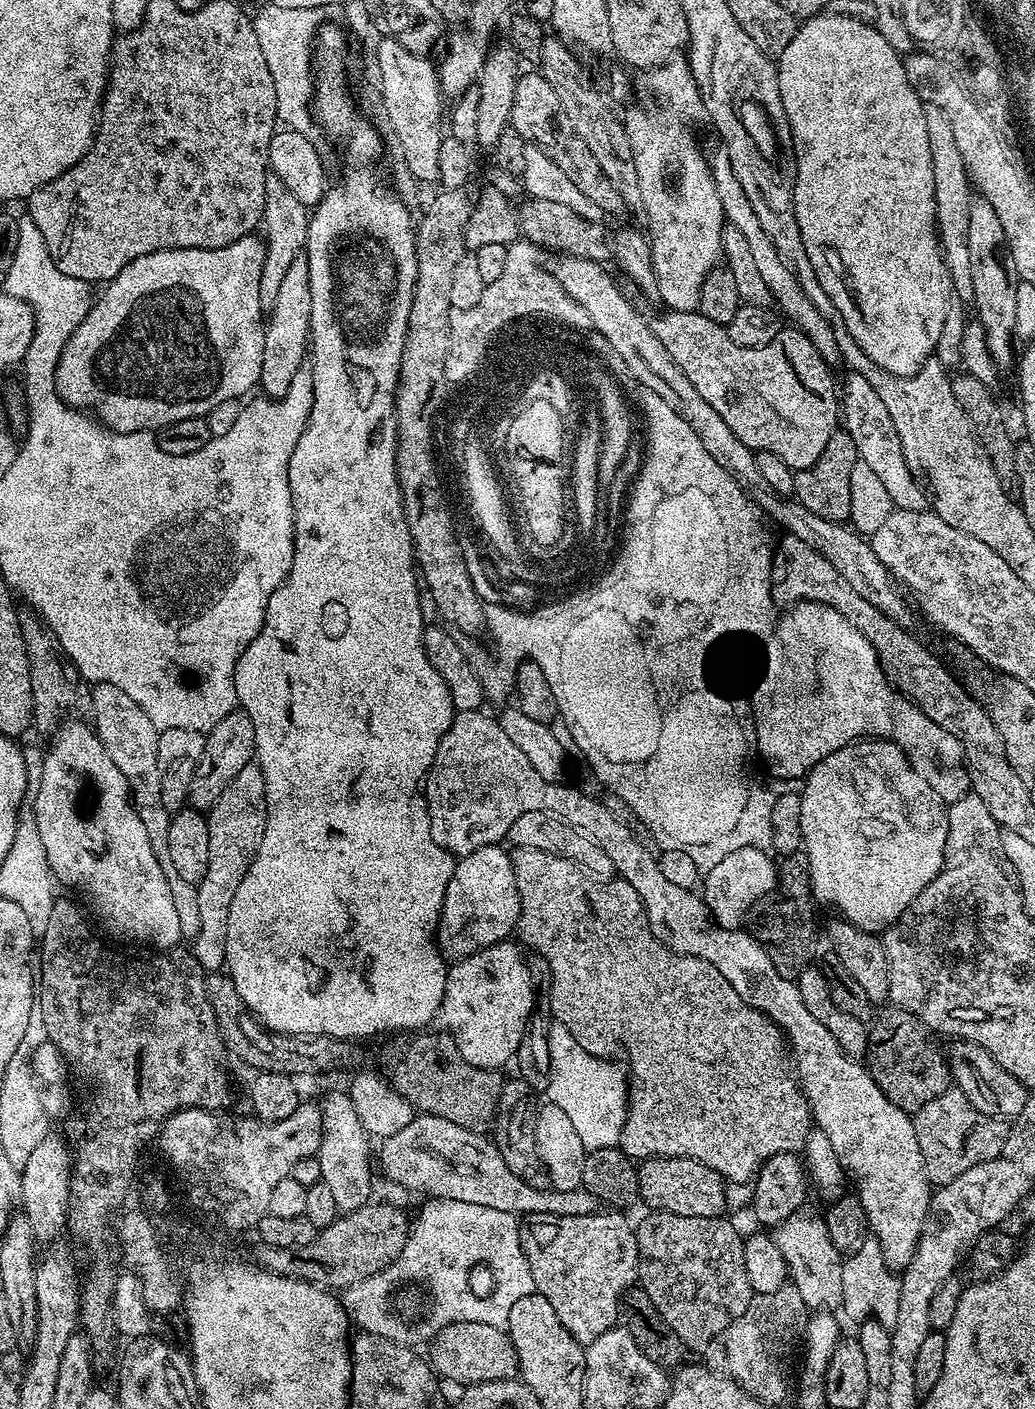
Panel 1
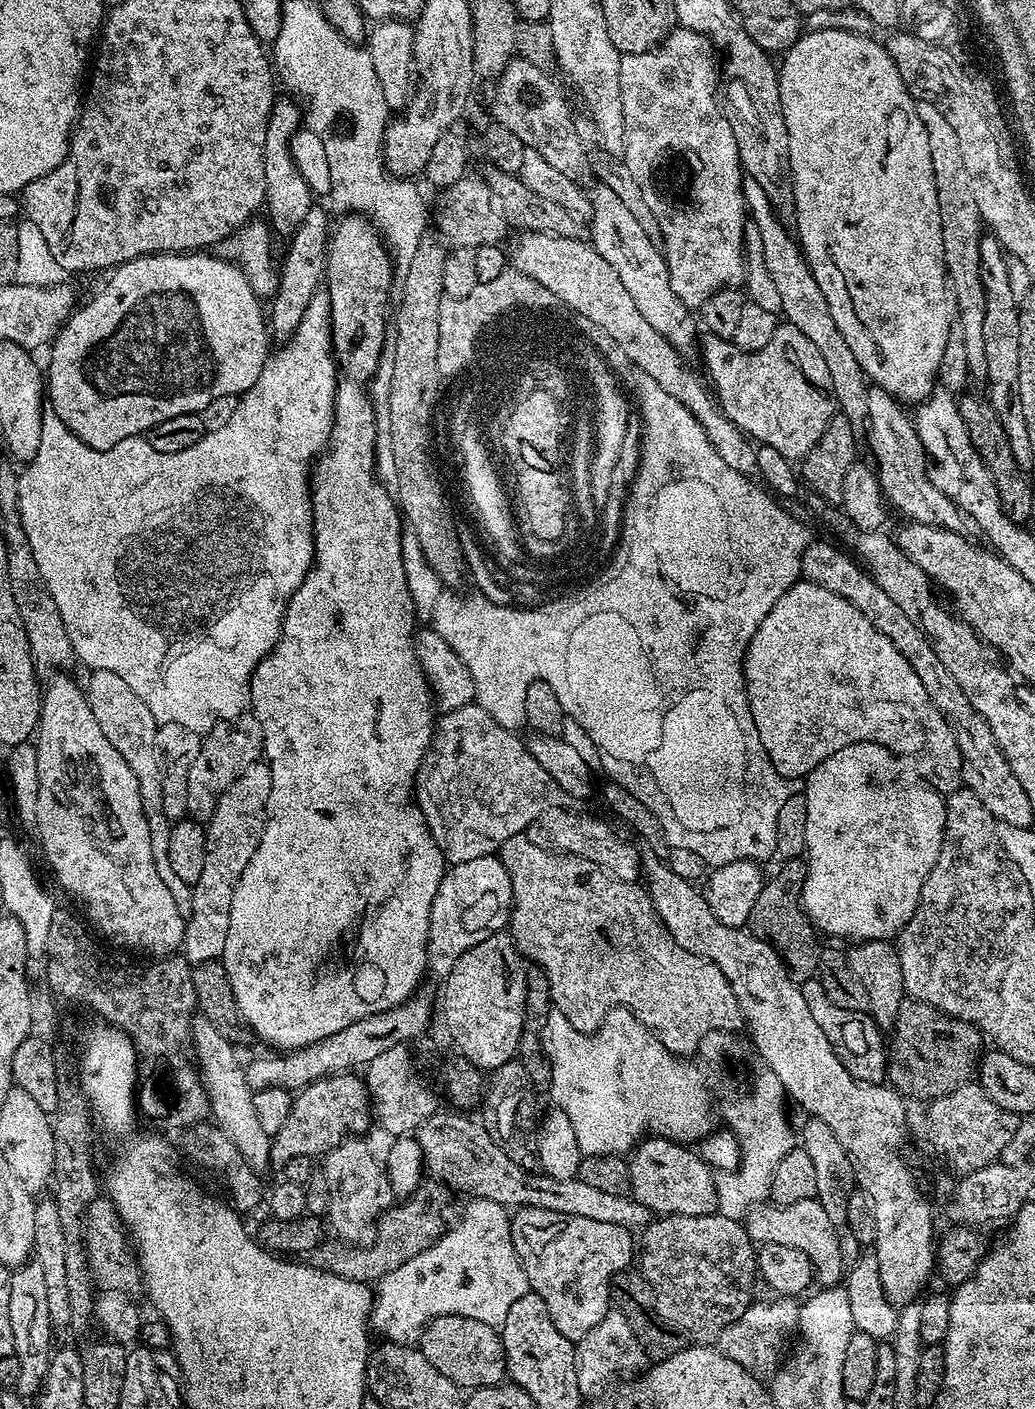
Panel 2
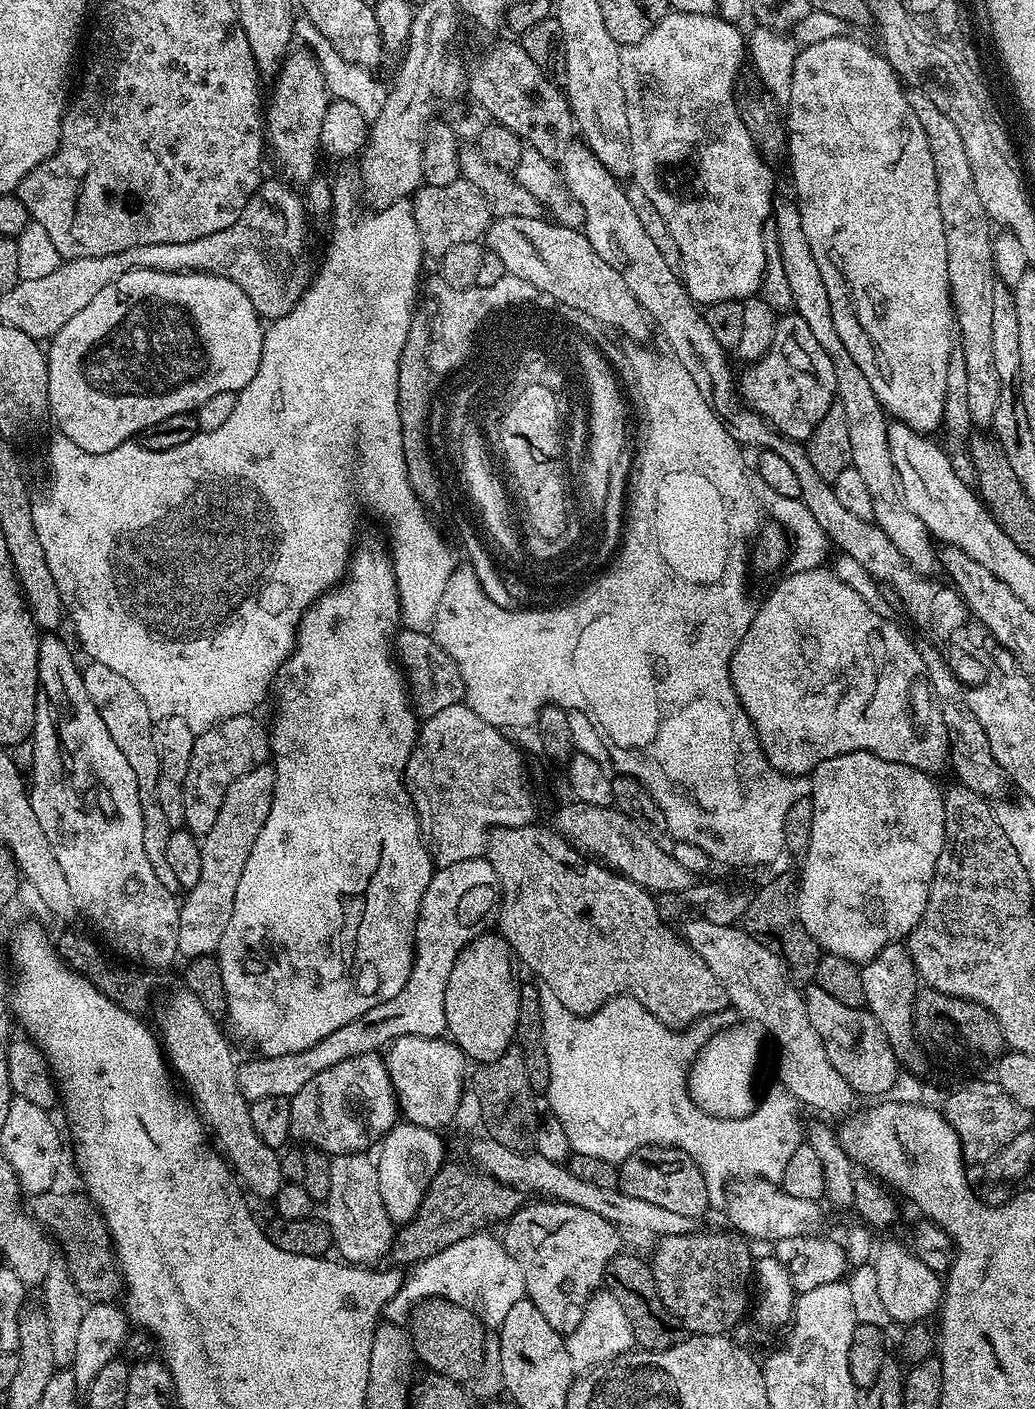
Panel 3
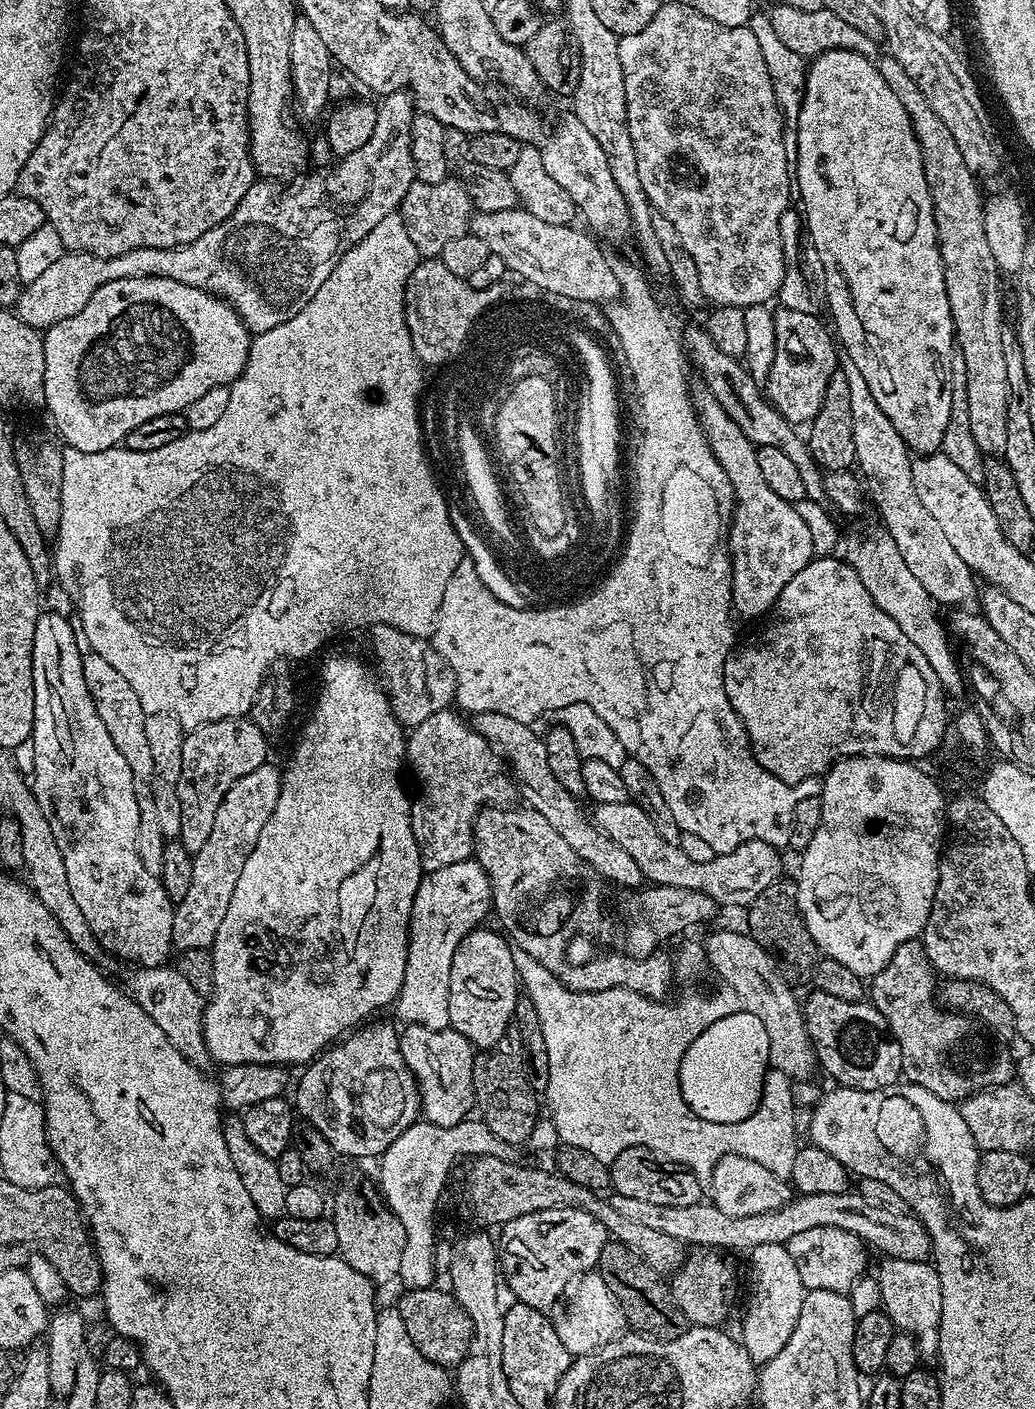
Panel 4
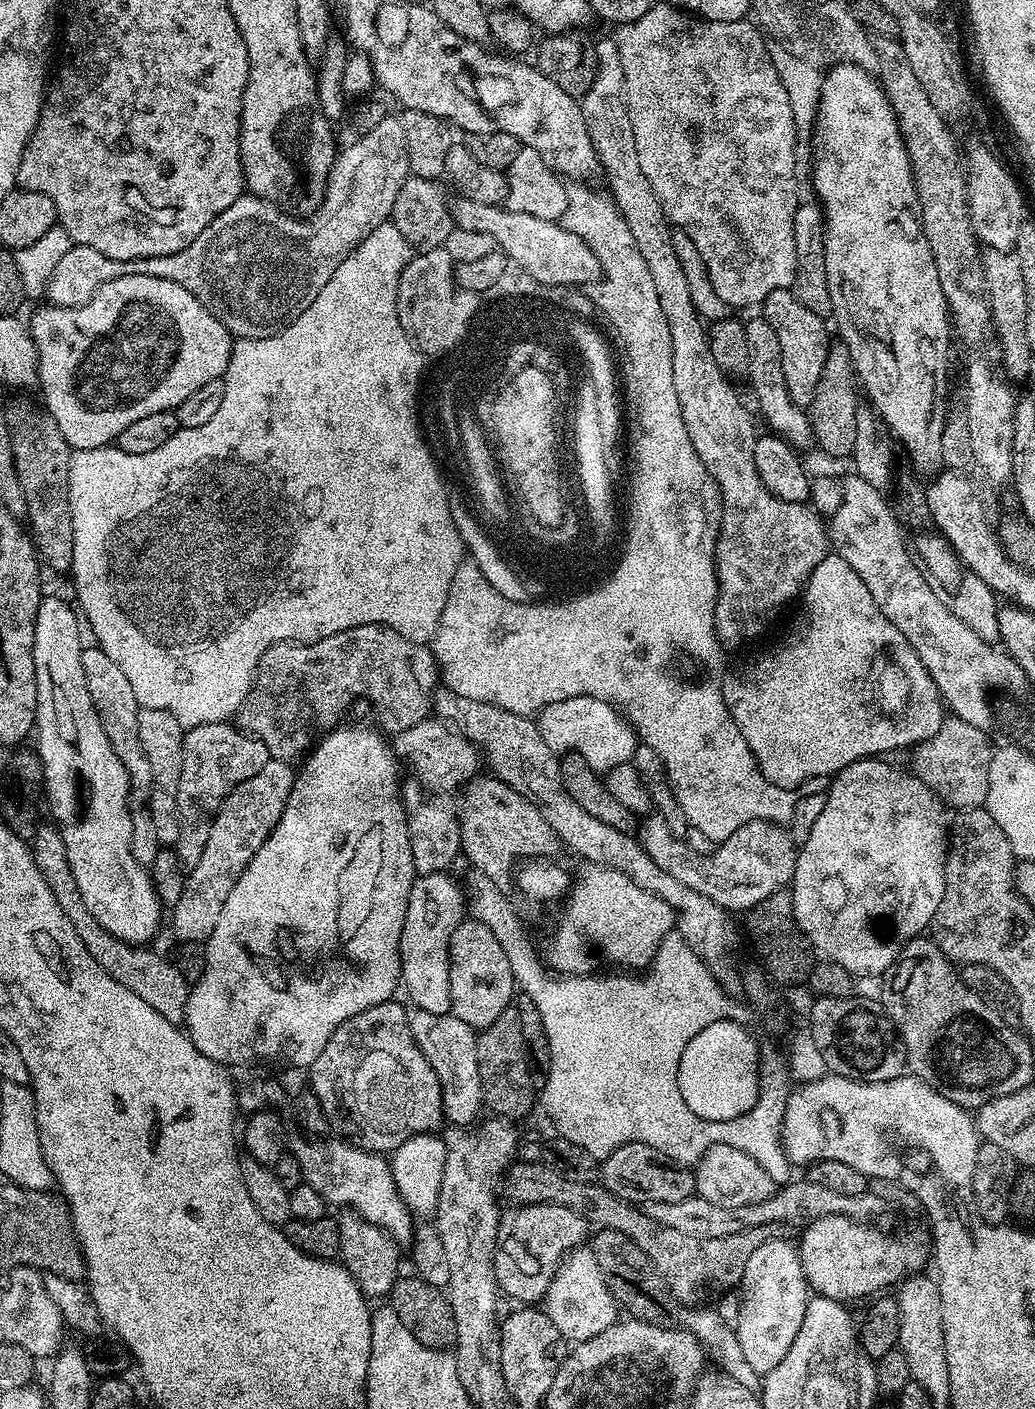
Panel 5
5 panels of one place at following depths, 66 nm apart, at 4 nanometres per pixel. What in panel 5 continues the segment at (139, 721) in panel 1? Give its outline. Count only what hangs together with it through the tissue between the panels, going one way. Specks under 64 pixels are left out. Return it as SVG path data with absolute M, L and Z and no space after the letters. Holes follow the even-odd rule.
M85 647L82 654L82 674L86 674L86 686L90 690L90 698L94 702L98 718L106 730L106 738L110 738L110 746L114 746L114 754L118 754L128 775L128 809L132 811L132 853L138 863L151 866L162 845L154 830L154 818L148 809L148 792L152 789L153 775L150 758L146 758L146 750L142 750L142 738L138 738L140 703L134 698L134 690L130 687L126 674L118 667L118 662L114 662L114 658L110 658L110 654L106 654L100 647Z

